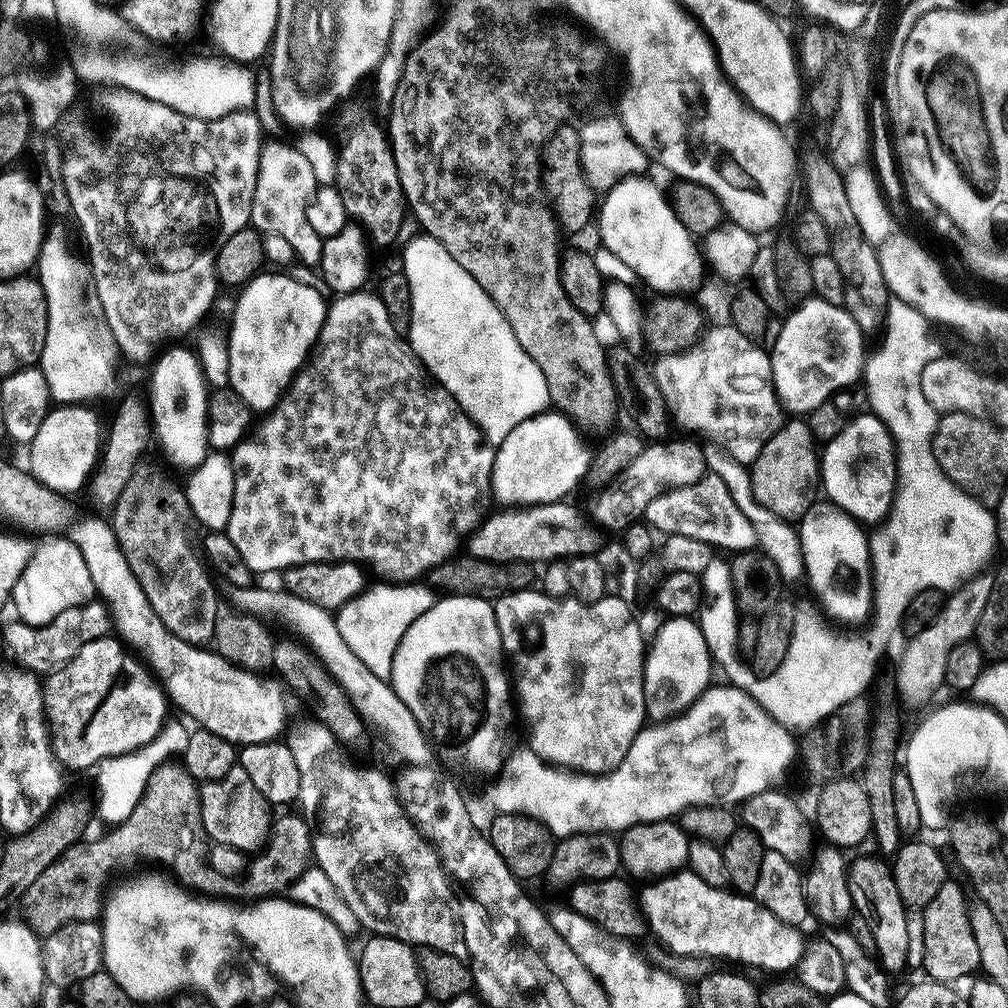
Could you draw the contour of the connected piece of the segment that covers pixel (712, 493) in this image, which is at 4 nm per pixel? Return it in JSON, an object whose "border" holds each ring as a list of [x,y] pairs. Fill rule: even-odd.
{"border":[[[705,474],[692,485],[662,493],[646,506],[642,516],[657,533],[670,536],[686,534],[686,538],[698,538],[716,550],[732,548],[731,551],[737,553],[757,547],[754,526],[735,505],[722,478],[713,474]]]}

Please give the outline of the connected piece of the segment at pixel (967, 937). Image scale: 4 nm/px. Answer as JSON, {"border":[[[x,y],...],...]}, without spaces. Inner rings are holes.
{"border":[[[949,878],[938,894],[931,898],[922,911],[926,926],[926,946],[924,947],[923,971],[933,980],[941,982],[957,982],[963,976],[971,977],[979,969],[978,942],[974,942],[974,930],[970,930],[968,909],[970,900],[964,897],[964,892]]]}

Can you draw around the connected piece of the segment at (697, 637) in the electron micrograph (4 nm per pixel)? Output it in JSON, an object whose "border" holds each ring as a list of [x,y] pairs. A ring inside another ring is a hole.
{"border":[[[669,617],[659,630],[653,644],[649,645],[645,657],[645,675],[649,685],[660,680],[660,690],[664,702],[661,715],[673,717],[684,711],[710,686],[710,674],[714,671],[714,661],[710,657],[704,634],[695,619],[691,617]]]}

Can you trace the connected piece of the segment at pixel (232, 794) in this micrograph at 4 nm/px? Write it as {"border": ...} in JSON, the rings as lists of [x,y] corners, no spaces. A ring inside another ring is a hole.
{"border":[[[234,767],[230,774],[221,780],[210,780],[199,785],[200,789],[200,821],[204,823],[203,835],[209,836],[211,843],[225,844],[237,848],[245,854],[256,854],[268,842],[268,834],[272,829],[274,816],[266,797],[250,782],[250,774],[242,767]]]}

